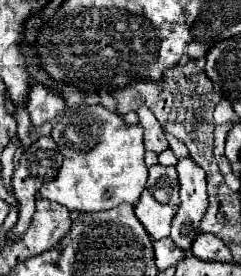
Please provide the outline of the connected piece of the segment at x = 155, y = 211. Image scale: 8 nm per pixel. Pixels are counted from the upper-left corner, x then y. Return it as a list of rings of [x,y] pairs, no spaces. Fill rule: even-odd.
[[[152,166],[146,192],[136,204],[136,218],[142,222],[152,240],[170,234],[170,222],[178,212],[178,174],[174,168]]]

